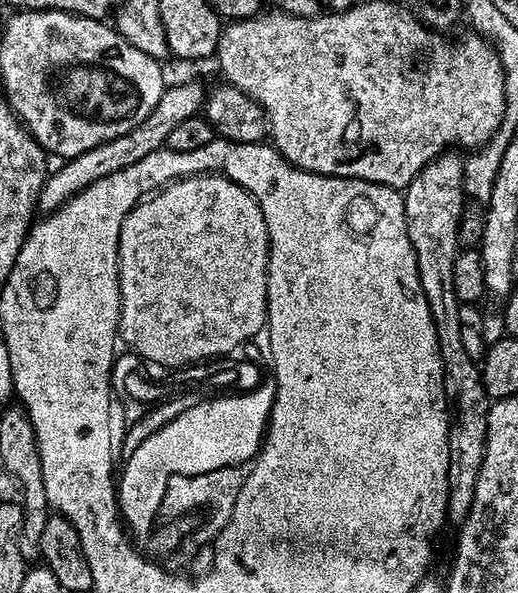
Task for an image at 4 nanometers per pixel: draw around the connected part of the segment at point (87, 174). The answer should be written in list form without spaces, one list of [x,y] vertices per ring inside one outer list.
[[[187,80],[184,84],[175,84],[164,87],[161,98],[145,122],[133,126],[129,134],[121,134],[121,138],[113,138],[93,150],[89,150],[80,156],[70,157],[66,161],[64,168],[59,168],[48,175],[43,184],[43,189],[39,195],[38,211],[43,214],[56,212],[66,200],[76,196],[81,190],[85,190],[97,178],[105,178],[117,170],[125,170],[125,166],[133,166],[133,162],[141,162],[145,154],[151,154],[153,150],[166,145],[169,134],[180,122],[185,122],[185,118],[200,115],[205,104],[205,88],[202,88],[195,80]]]

